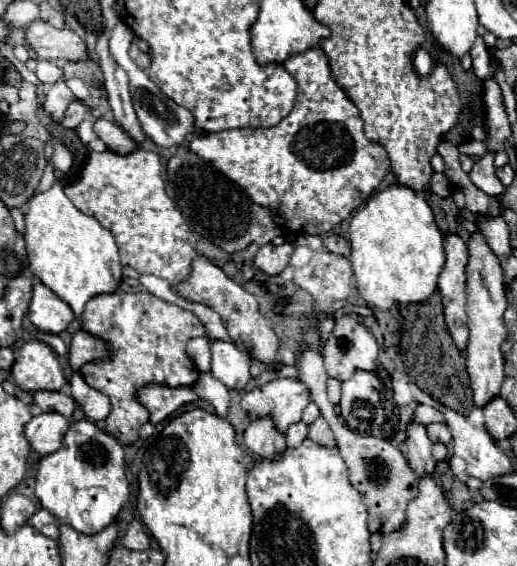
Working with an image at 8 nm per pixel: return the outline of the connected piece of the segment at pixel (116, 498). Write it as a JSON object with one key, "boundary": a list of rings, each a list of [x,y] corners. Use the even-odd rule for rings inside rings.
{"boundary":[[[75,421],[71,423],[69,431],[65,433],[65,443],[59,451],[47,455],[41,459],[37,475],[35,475],[35,497],[39,503],[61,523],[71,525],[75,531],[85,533],[85,535],[95,535],[107,525],[117,521],[117,515],[125,501],[129,499],[129,483],[125,477],[125,461],[123,461],[123,447],[121,443],[113,437],[103,433],[93,421]]]}

